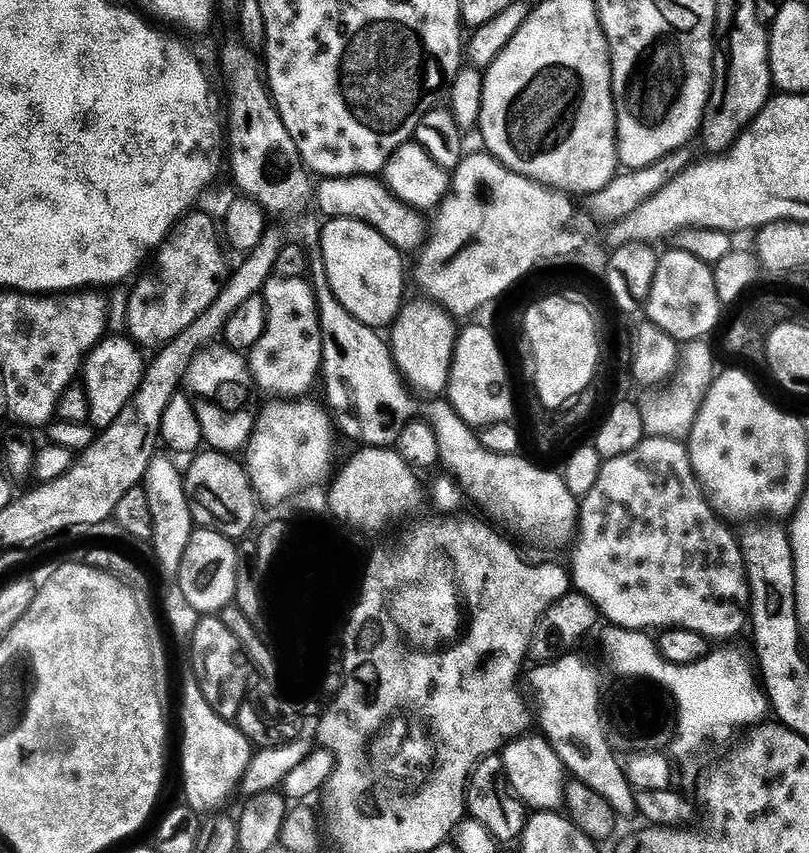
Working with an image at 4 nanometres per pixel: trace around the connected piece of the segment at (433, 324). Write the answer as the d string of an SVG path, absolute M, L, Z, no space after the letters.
M431 299L405 303L395 324L391 325L390 347L392 357L396 359L405 381L413 389L421 388L424 392L443 393L448 386L448 375L452 369L452 355L456 349L458 335L457 321Z

